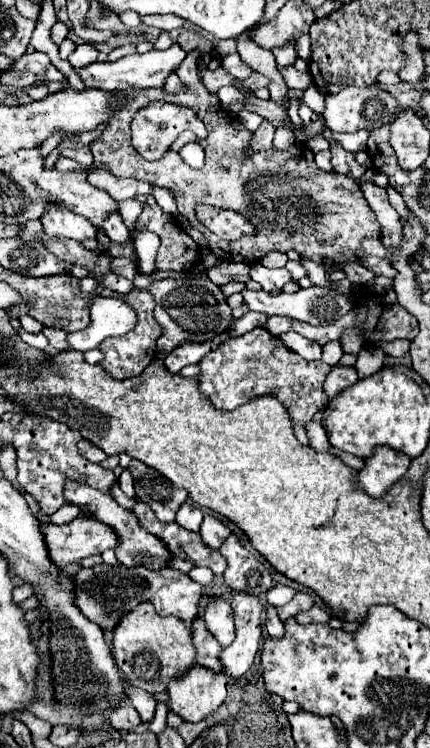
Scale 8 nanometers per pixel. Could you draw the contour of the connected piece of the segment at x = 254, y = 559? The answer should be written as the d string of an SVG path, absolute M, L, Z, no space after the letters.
M230 534L220 548L222 556L228 560L224 572L224 582L240 592L262 596L272 588L272 574L262 556L252 552L242 544L236 534Z

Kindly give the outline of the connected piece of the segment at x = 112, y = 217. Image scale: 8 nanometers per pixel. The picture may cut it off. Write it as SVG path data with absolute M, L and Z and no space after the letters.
M110 212L106 216L106 220L102 222L102 228L106 232L106 236L112 240L112 242L126 242L130 238L128 234L128 228L124 226L122 222L122 216L118 212Z

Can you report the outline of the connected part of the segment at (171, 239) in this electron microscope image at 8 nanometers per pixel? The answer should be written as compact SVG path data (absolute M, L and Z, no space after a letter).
M148 196L144 202L144 210L138 216L136 230L150 230L160 236L162 244L156 256L156 272L164 270L184 270L186 264L198 260L198 246L192 238L182 230L174 216L164 214L156 204L154 196Z

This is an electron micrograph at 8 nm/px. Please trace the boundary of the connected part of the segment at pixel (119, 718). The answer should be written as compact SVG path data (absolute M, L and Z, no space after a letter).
M122 706L122 708L116 708L112 714L110 714L110 724L112 728L116 730L134 730L136 726L142 724L138 712L134 710L134 706Z

